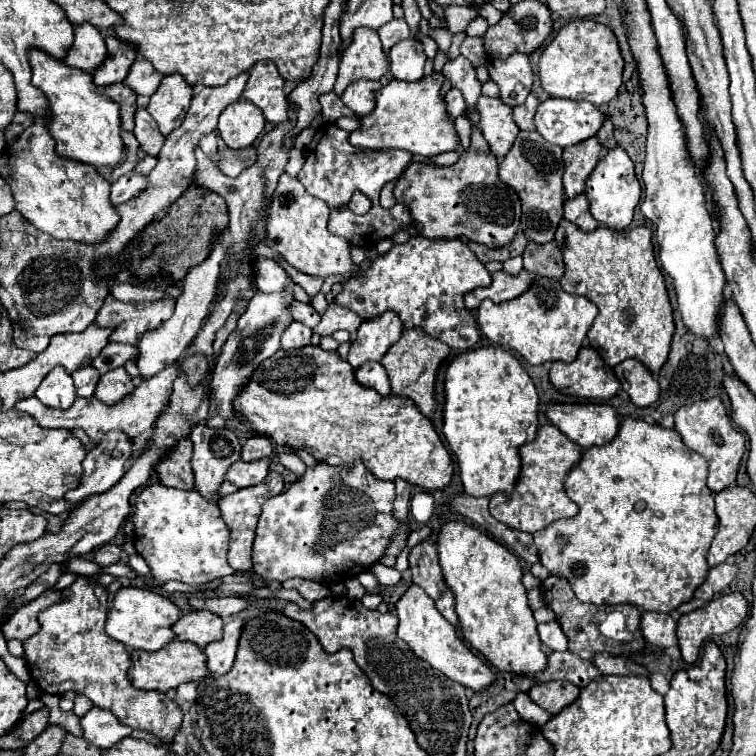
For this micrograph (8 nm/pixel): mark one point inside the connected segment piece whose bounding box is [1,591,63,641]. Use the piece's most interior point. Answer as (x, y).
(23, 623)

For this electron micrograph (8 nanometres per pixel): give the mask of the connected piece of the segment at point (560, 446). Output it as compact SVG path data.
M545 423L539 429L537 439L531 443L525 443L519 451L521 451L523 467L521 467L517 485L511 495L497 493L491 497L491 505L489 505L491 515L497 521L501 521L513 529L525 531L525 533L537 533L557 519L575 517L577 505L567 497L563 481L565 481L567 473L581 461L583 449L579 445L575 445L573 441L569 441L555 425Z

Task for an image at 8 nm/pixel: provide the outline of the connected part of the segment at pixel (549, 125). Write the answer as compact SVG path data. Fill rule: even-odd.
M549 97L547 101L543 101L539 105L539 109L535 113L537 131L543 135L543 139L547 139L549 143L559 145L559 147L571 147L571 145L577 145L577 143L597 135L603 121L605 121L605 115L595 105L591 105L589 101L577 103L577 101L571 101L571 99Z

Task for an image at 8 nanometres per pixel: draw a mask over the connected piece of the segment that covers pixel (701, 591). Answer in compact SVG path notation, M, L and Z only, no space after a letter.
M721 563L721 565L709 569L707 581L695 591L695 597L703 599L703 601L711 601L735 579L735 575L737 575L737 565L733 565L733 563Z

